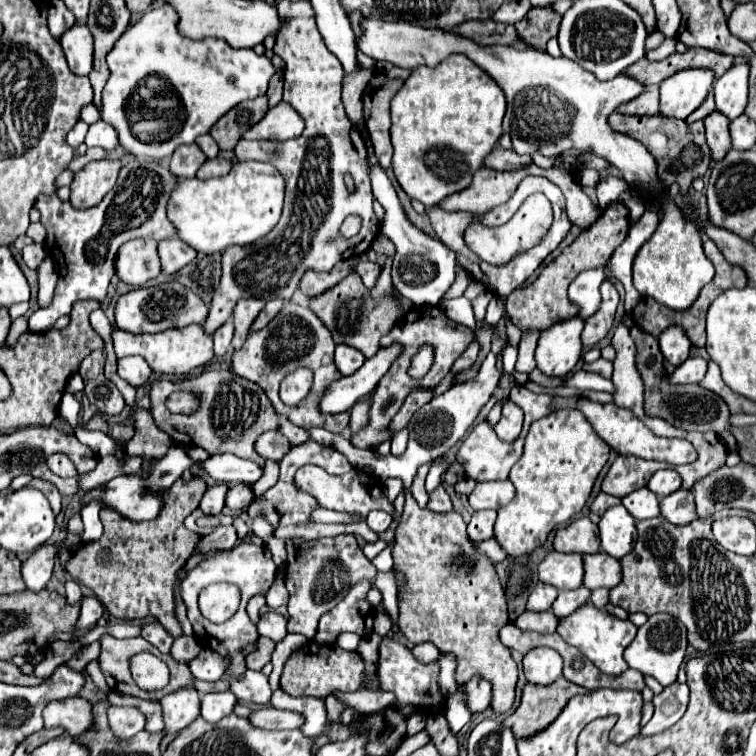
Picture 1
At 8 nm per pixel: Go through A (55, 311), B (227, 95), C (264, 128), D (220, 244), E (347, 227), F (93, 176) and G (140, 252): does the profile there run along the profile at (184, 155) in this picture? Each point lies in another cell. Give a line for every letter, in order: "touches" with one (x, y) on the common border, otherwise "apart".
A: touches (172, 172)
B: touches (178, 146)
C: apart
D: touches (186, 178)
E: apart
F: apart
G: apart

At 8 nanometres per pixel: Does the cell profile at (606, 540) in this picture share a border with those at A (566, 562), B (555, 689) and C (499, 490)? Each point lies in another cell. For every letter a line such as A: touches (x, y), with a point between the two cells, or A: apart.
A: apart
B: apart
C: apart

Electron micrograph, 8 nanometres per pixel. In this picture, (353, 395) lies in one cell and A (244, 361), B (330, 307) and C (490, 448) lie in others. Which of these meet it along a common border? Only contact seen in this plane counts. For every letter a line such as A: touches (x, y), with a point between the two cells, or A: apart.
A: touches (323, 396)
B: touches (374, 354)
C: apart

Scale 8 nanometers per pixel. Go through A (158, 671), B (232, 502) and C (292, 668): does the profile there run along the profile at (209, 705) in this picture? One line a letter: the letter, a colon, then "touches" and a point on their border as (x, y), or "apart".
A: apart
B: apart
C: apart

